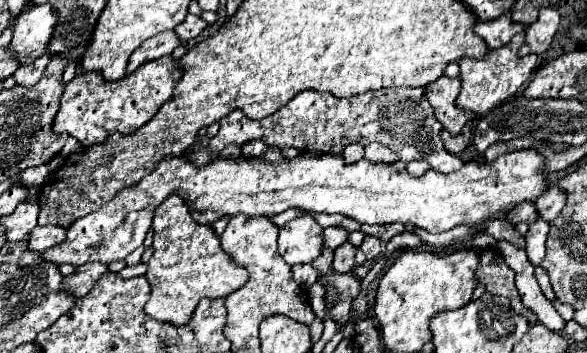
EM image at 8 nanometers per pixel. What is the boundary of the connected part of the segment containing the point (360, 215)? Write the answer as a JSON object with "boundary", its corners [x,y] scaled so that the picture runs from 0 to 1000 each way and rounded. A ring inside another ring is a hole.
{"boundary":[[[879,425],[869,436],[852,442],[842,459],[797,459],[790,476],[753,493],[743,482],[729,482],[722,499],[702,499],[692,482],[678,487],[664,476],[654,459],[627,459],[613,453],[606,465],[589,465],[583,436],[511,436],[497,453],[480,453],[477,465],[460,465],[446,448],[382,448],[368,442],[348,470],[334,470],[317,442],[279,442],[279,453],[262,476],[259,493],[245,499],[232,527],[204,538],[184,578],[177,578],[170,595],[129,623],[112,652],[112,680],[99,691],[95,703],[82,703],[68,720],[72,737],[82,737],[89,748],[123,748],[140,754],[147,742],[170,742],[187,748],[194,737],[211,737],[221,714],[228,714],[235,697],[242,697],[245,674],[256,652],[256,612],[266,584],[273,584],[276,567],[290,550],[303,550],[317,584],[327,601],[327,618],[337,635],[361,640],[378,612],[467,612],[491,589],[508,589],[518,601],[555,601],[555,606],[583,606],[593,618],[603,618],[617,635],[702,635],[712,646],[722,646],[736,663],[750,663],[760,652],[770,652],[773,640],[804,640],[811,629],[831,623],[838,606],[869,589],[882,572],[913,567],[927,533],[930,493],[927,493],[927,448],[913,425]]]}

